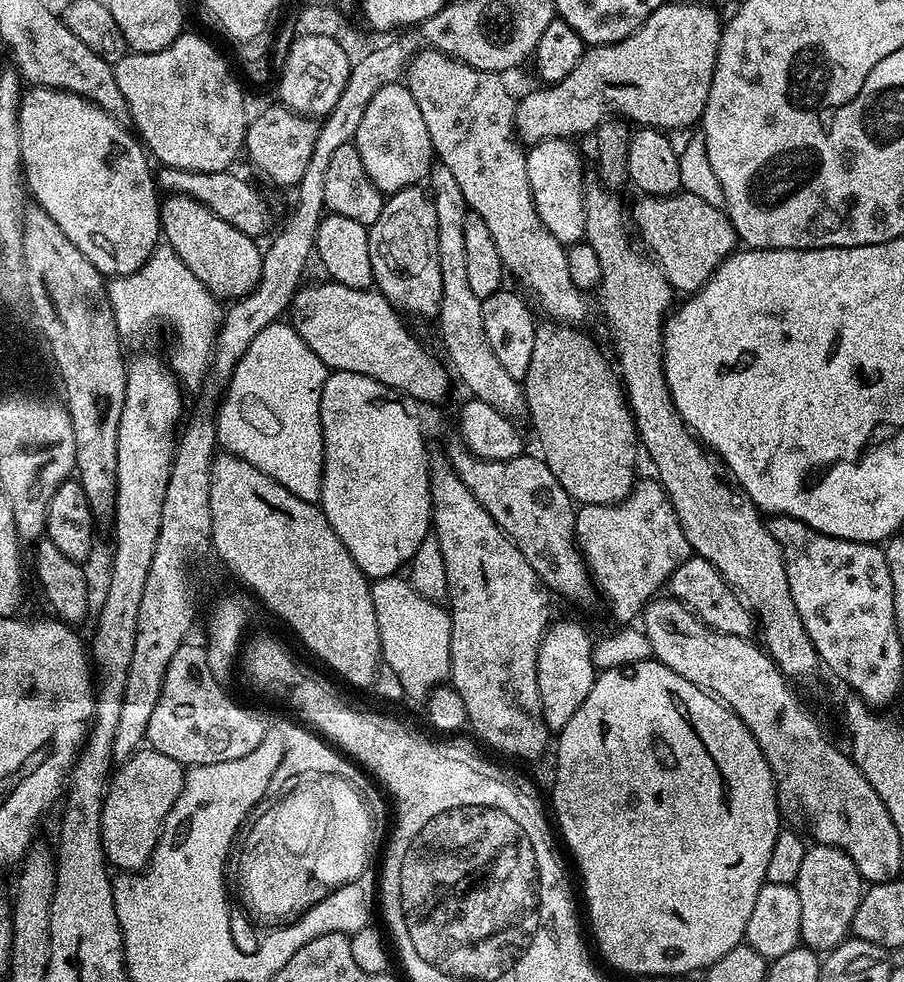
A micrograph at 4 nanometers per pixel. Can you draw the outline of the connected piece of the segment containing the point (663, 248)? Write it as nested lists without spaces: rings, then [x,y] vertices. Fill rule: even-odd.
[[[683,190],[674,196],[644,194],[639,198],[641,200],[630,208],[630,224],[635,235],[648,243],[647,251],[659,264],[673,290],[684,294],[698,291],[737,247],[738,237],[727,211],[710,206],[709,202]]]

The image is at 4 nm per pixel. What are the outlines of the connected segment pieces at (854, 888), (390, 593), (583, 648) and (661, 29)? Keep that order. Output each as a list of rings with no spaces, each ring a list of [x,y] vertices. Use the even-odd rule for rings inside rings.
[[[813,843],[805,851],[802,867],[798,870],[795,888],[801,906],[801,941],[803,947],[817,954],[827,954],[849,939],[854,910],[866,891],[865,881],[858,874],[858,866],[841,848],[834,844]]]
[[[399,575],[387,576],[381,580],[372,580],[372,601],[374,602],[374,618],[378,618],[378,634],[380,635],[380,654],[383,663],[398,674],[402,682],[402,690],[410,701],[427,701],[434,689],[441,687],[452,675],[452,651],[450,638],[452,637],[452,618],[447,607],[437,601],[427,600],[420,592],[412,589],[407,579],[400,580]]]
[[[560,620],[557,624],[556,621],[549,623],[548,631],[544,633],[540,643],[538,666],[536,667],[538,694],[542,702],[542,714],[549,733],[558,734],[561,732],[566,726],[566,722],[570,722],[570,718],[574,718],[574,710],[578,710],[578,706],[582,706],[582,702],[586,702],[586,694],[590,694],[598,675],[598,669],[592,657],[593,647],[593,637],[588,637],[587,630],[578,621]]]
[[[661,3],[650,18],[634,34],[613,44],[597,44],[582,54],[578,66],[558,83],[540,86],[537,92],[528,92],[516,101],[516,134],[524,146],[543,140],[577,138],[583,132],[595,133],[603,120],[617,116],[636,126],[688,128],[704,114],[706,98],[710,94],[710,82],[718,58],[718,46],[722,31],[722,16],[704,4]]]

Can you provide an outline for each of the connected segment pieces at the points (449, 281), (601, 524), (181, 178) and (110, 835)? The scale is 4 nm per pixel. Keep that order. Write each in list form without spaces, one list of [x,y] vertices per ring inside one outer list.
[[[433,163],[426,180],[432,183],[430,195],[438,218],[438,262],[442,266],[442,302],[438,323],[440,340],[448,347],[447,363],[455,375],[456,372],[460,375],[461,382],[472,391],[469,393],[475,399],[490,402],[490,406],[507,416],[523,417],[526,405],[521,381],[506,374],[502,362],[498,362],[498,354],[494,354],[490,338],[486,338],[483,299],[470,290],[470,282],[466,278],[466,218],[470,211],[466,198],[462,198],[462,189],[458,187],[454,174],[450,174],[450,166]]]
[[[644,478],[637,479],[636,483],[632,485],[632,493],[630,493],[625,500],[620,501],[619,504],[586,504],[576,509],[576,544],[580,548],[581,554],[584,555],[584,562],[588,566],[589,572],[592,573],[592,578],[595,587],[604,595],[604,600],[608,603],[608,608],[612,611],[612,616],[616,622],[632,622],[632,620],[641,615],[644,610],[645,604],[649,600],[653,599],[657,595],[656,592],[659,588],[663,589],[667,585],[668,577],[674,574],[674,570],[678,570],[678,566],[682,566],[682,562],[686,562],[688,557],[693,555],[692,547],[690,542],[686,542],[686,534],[682,530],[682,526],[678,522],[676,517],[676,511],[674,506],[670,501],[668,501],[668,496],[664,492],[664,485],[660,483],[659,480],[655,478],[649,478],[649,480],[644,480]]]
[[[161,167],[158,172],[158,184],[165,193],[177,196],[193,196],[202,206],[206,206],[218,218],[230,222],[234,230],[242,230],[242,234],[253,238],[268,228],[268,204],[260,197],[259,192],[248,180],[235,176],[235,171],[227,172],[187,172],[181,168]]]
[[[150,746],[141,747],[115,769],[104,793],[104,805],[100,815],[104,855],[107,856],[108,863],[113,869],[120,868],[116,870],[126,873],[139,872],[148,867],[148,861],[151,860],[152,852],[156,849],[166,818],[174,802],[178,802],[178,794],[182,794],[185,771],[185,765],[174,762],[174,758],[166,758],[166,754],[158,754]]]

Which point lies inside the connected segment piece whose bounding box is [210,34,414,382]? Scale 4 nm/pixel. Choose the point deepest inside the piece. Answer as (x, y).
(283, 264)

